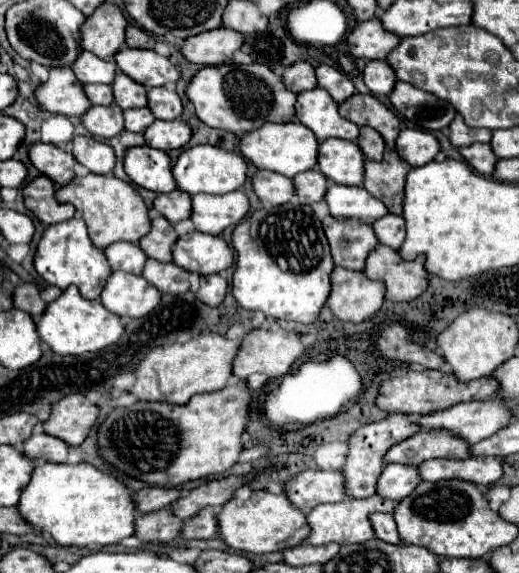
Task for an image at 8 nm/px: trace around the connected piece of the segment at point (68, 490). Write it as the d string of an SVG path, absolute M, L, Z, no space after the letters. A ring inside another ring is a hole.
M37 462L29 486L19 500L21 516L33 528L45 528L63 546L117 544L135 534L135 492L109 472L93 464Z

